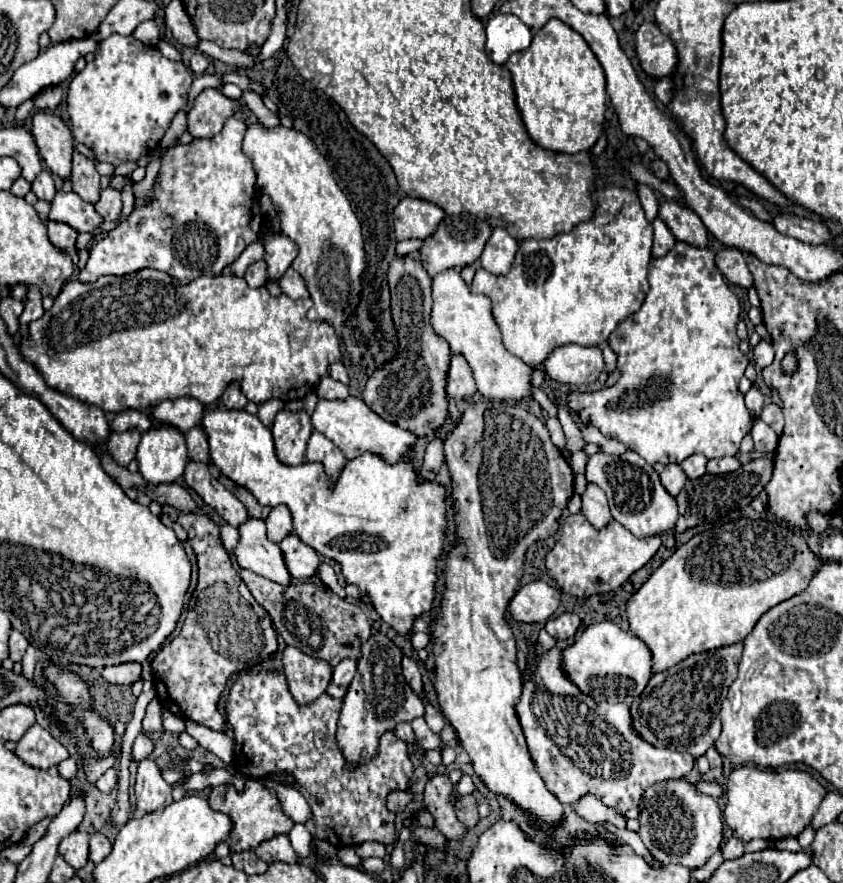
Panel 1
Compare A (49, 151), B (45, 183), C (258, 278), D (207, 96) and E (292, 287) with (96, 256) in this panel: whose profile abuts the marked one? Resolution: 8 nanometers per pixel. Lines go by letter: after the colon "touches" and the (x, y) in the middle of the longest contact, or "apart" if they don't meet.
A: apart
B: apart
C: touches (266, 268)
D: touches (216, 133)
E: touches (283, 273)

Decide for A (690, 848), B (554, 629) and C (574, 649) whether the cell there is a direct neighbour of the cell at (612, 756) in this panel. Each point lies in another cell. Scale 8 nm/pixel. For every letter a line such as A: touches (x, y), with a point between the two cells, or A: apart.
A: touches (657, 783)
B: touches (564, 639)
C: touches (577, 686)

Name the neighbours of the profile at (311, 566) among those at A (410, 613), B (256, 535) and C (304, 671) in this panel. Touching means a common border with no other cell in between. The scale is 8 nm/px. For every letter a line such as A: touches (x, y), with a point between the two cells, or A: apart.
A: touches (307, 544)
B: touches (285, 562)
C: apart

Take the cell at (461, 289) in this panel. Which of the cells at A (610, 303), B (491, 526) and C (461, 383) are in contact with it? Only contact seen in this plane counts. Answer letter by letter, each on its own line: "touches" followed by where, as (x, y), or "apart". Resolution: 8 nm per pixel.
A: touches (499, 328)
B: touches (501, 400)
C: touches (469, 367)

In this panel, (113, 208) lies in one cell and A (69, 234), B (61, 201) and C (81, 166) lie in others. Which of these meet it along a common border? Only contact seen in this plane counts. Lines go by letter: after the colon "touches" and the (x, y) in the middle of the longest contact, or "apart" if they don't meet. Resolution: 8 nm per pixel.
A: apart
B: touches (97, 213)
C: touches (98, 197)

